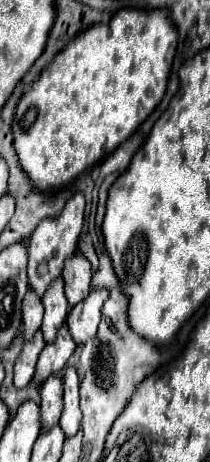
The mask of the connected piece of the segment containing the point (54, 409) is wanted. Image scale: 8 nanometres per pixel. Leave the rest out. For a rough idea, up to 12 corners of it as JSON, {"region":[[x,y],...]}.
{"region":[[49,375],[41,385],[43,429],[63,411],[63,381]]}

